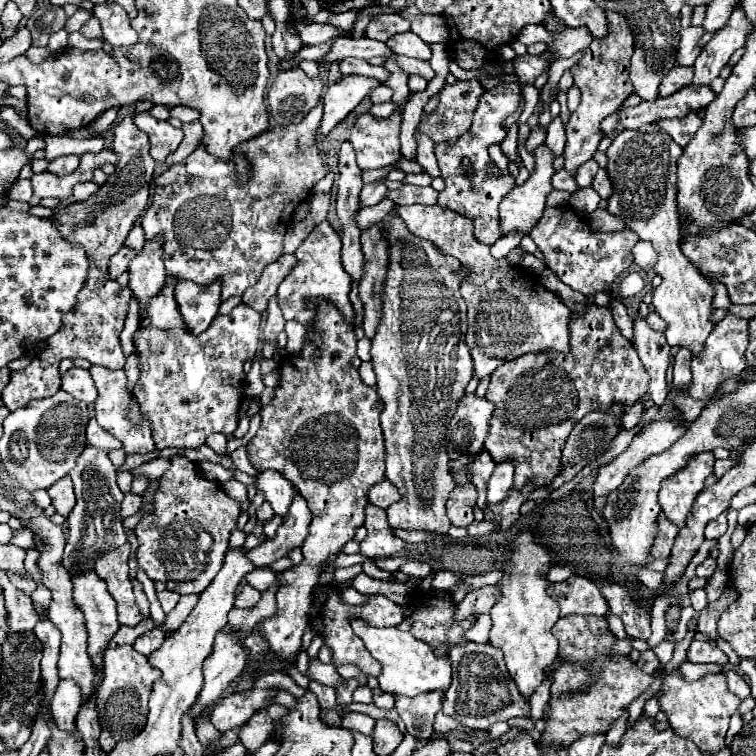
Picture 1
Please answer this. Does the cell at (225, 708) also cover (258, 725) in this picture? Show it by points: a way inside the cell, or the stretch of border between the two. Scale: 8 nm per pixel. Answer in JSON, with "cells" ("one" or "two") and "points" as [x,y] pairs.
{"cells":"two","points":[[240,728],[246,725],[258,711],[264,710],[273,704],[280,704],[288,709]]}

